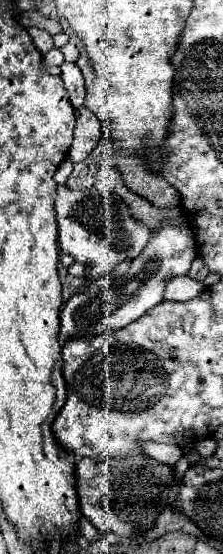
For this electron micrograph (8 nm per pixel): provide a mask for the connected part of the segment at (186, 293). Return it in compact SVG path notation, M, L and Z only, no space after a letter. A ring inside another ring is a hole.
M183 275L183 277L175 277L175 279L171 279L167 283L167 289L165 289L163 297L167 301L181 301L183 303L183 301L189 301L189 299L197 297L203 289L205 289L203 283L187 277L187 275Z

